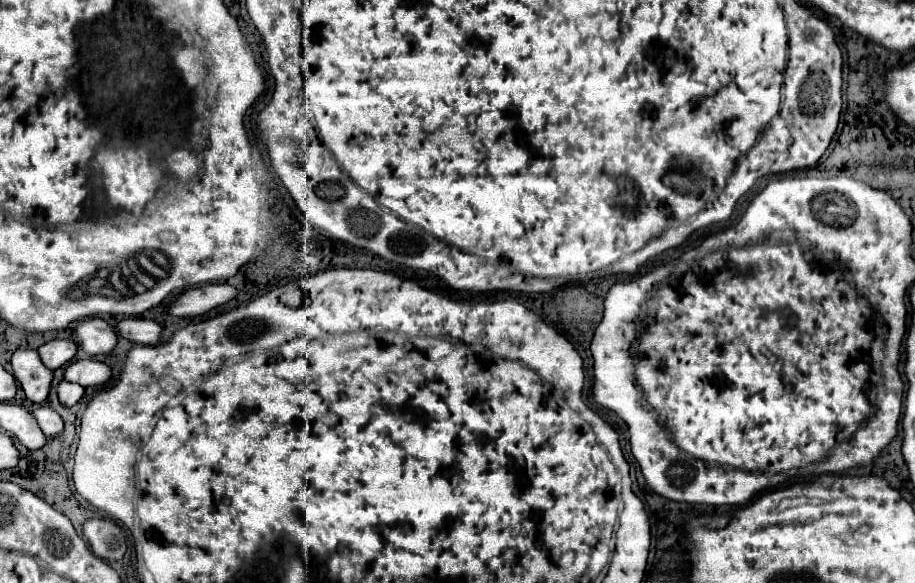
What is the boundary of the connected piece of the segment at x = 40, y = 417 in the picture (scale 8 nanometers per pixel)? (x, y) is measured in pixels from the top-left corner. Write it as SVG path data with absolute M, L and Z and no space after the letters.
M40 406L38 410L34 410L34 418L38 420L38 424L46 436L56 436L64 428L62 418L50 406Z

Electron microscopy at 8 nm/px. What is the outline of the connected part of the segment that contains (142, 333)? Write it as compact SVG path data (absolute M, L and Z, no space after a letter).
M126 318L116 326L118 334L136 344L156 344L160 338L160 326L146 318Z

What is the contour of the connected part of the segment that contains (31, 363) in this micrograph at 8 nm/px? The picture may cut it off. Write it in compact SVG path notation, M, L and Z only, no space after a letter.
M16 350L12 354L12 370L14 378L20 382L22 390L26 392L26 398L30 402L46 402L52 382L52 372L40 362L40 356L36 350Z

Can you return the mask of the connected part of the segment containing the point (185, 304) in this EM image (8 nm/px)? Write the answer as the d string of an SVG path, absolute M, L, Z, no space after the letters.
M204 284L204 286L182 292L168 308L168 314L180 316L180 318L202 316L210 308L226 304L234 296L236 296L236 288L232 288L228 284Z

